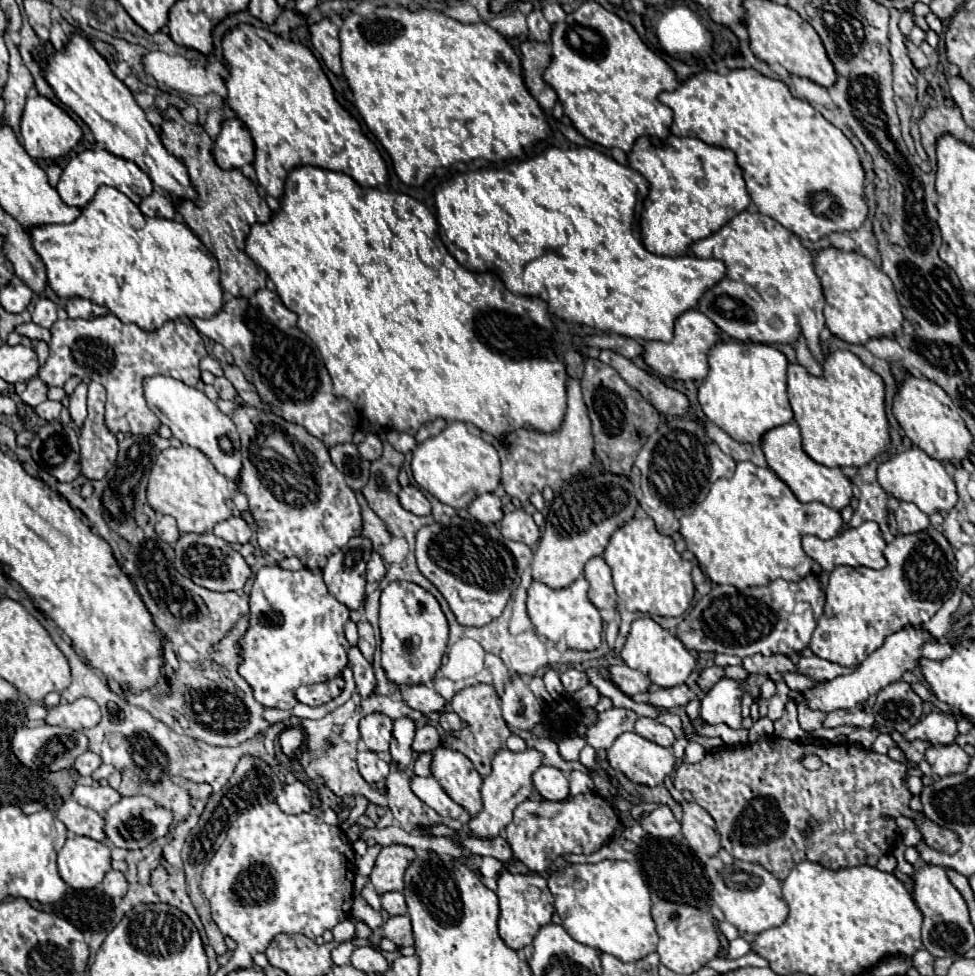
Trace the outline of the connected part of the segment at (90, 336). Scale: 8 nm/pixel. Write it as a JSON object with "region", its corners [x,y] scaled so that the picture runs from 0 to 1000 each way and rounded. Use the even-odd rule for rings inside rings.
{"region":[[[118,323],[97,327],[58,327],[52,335],[50,366],[40,376],[40,388],[52,397],[65,397],[75,384],[95,388],[110,399],[108,433],[116,444],[161,444],[163,429],[153,421],[147,405],[147,386],[171,384],[200,397],[206,390],[204,370],[212,364],[208,347],[198,333],[173,329],[161,339],[147,339],[138,331],[126,331]]]}

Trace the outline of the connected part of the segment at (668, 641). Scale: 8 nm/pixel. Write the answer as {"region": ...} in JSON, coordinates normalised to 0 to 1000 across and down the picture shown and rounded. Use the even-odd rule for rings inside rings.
{"region":[[[657,632],[657,634],[649,636],[647,647],[643,651],[643,659],[637,665],[637,675],[647,685],[653,685],[659,692],[664,692],[670,702],[682,704],[682,706],[703,700],[705,694],[709,692],[709,688],[713,685],[713,675],[701,663],[701,659],[690,649],[686,649],[684,644],[680,644],[676,638],[672,638],[666,632]]]}

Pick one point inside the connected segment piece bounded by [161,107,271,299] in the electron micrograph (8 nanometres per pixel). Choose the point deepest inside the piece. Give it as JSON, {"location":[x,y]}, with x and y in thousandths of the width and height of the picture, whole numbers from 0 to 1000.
{"location":[234,209]}

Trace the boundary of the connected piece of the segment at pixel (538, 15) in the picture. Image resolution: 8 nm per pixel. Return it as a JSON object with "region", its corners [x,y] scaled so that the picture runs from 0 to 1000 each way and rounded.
{"region":[[[547,9],[547,11],[541,15],[541,26],[543,26],[543,40],[563,42],[567,26],[557,17],[557,13],[555,13],[553,9]]]}

